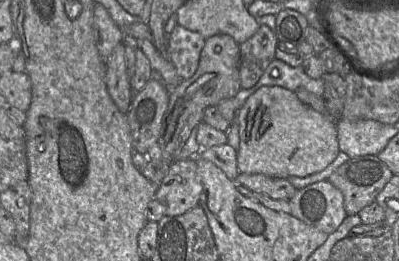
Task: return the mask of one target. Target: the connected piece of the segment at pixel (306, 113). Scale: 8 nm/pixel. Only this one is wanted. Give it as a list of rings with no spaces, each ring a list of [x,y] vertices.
[[[262,86],[239,109],[240,144],[237,168],[240,173],[277,178],[306,177],[324,170],[340,152],[336,121],[303,104],[290,90]]]

